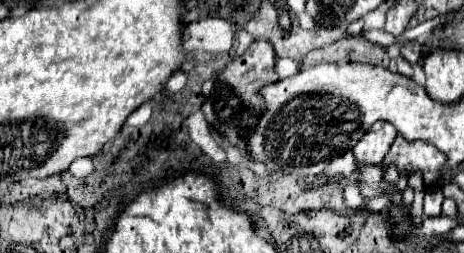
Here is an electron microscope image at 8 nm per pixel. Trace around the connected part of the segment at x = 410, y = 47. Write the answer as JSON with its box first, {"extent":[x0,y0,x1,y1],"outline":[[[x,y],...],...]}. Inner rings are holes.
{"extent":[401,41,421,65],"outline":[[[417,41],[403,43],[403,47],[401,47],[401,55],[403,55],[411,65],[417,65],[419,59],[421,59],[421,45],[419,45]]]}

